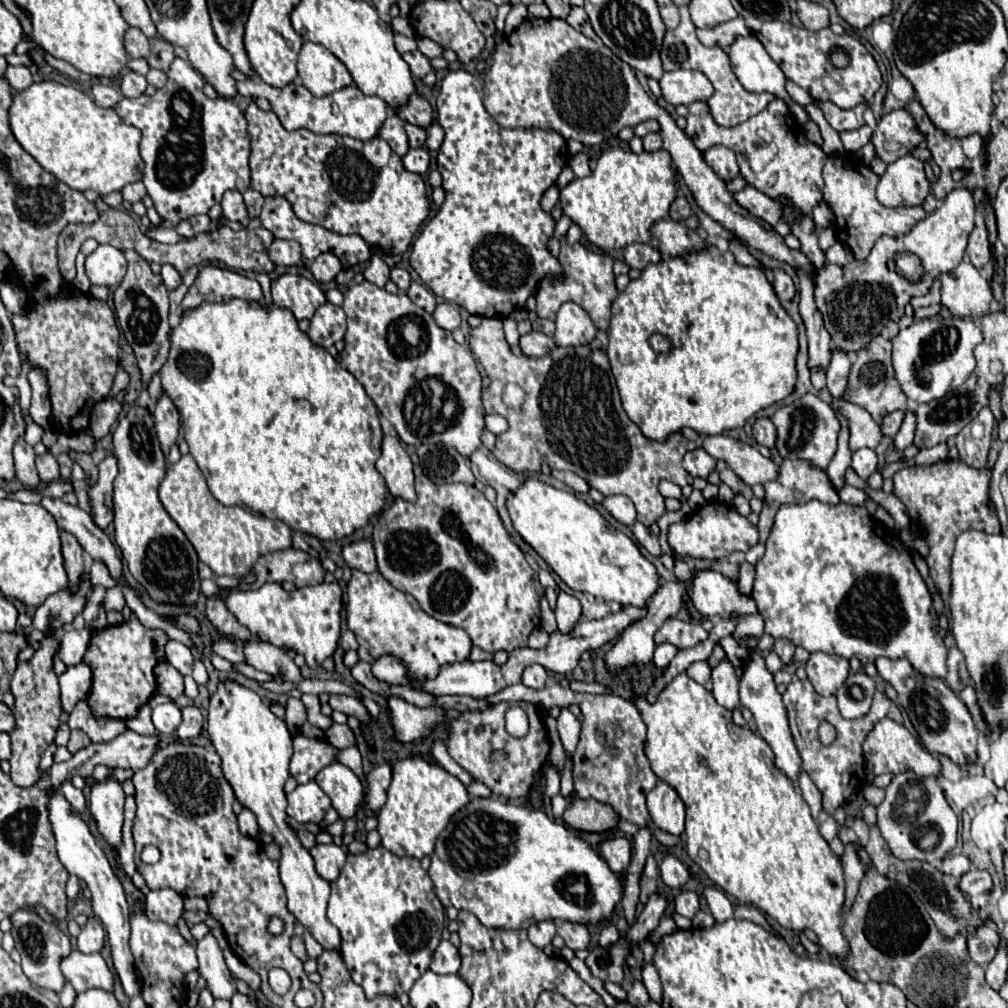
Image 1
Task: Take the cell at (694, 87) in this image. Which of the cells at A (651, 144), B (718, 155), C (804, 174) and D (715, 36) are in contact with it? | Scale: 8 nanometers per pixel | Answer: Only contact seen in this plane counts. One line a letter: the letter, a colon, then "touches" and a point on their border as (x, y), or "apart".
A: apart
B: apart
C: touches (696, 100)
D: apart

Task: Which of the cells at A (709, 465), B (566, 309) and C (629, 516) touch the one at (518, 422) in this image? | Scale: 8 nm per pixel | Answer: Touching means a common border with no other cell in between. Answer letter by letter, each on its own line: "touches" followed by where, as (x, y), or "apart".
A: touches (683, 466)
B: touches (573, 346)
C: touches (628, 498)

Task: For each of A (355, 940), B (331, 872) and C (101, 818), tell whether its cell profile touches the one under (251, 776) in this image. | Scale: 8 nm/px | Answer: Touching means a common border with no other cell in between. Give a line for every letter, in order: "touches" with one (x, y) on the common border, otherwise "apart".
A: touches (329, 918)
B: touches (316, 869)
C: apart

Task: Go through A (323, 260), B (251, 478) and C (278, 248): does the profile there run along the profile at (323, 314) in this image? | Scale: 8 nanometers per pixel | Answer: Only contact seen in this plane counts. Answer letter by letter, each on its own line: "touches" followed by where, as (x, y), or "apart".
A: apart
B: touches (315, 344)
C: apart

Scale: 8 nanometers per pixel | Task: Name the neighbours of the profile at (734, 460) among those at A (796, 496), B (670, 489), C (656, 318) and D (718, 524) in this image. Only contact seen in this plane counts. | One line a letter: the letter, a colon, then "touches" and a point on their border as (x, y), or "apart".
A: touches (776, 475)
B: apart
C: touches (717, 435)
D: apart

